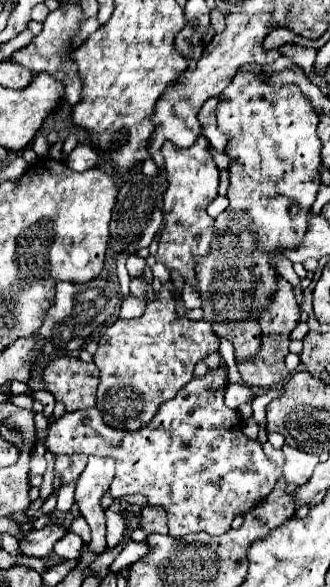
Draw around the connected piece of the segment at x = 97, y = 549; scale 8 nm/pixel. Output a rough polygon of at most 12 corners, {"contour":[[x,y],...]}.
{"contour":[[88,458],[74,500],[92,530],[86,546],[106,550],[106,516],[100,504],[114,476],[110,458]]}

